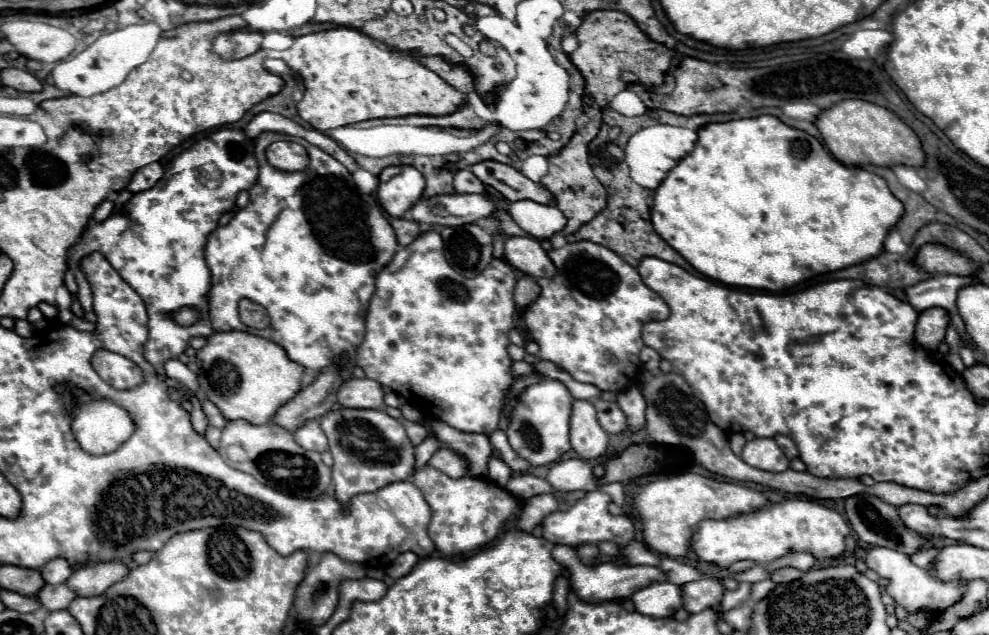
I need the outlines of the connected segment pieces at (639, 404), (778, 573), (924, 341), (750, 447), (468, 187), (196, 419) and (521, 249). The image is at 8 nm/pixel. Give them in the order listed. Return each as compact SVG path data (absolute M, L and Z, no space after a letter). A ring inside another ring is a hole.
M634 385L622 393L618 393L618 405L628 417L628 425L632 431L640 429L644 425L644 409L646 409L646 399L642 395L642 387Z
M782 567L782 569L776 569L776 571L770 575L770 579L772 579L774 583L790 583L790 581L798 579L800 575L802 575L802 571L794 569L794 567Z
M932 307L920 313L920 321L916 323L916 341L930 351L936 351L938 343L944 341L946 329L950 325L950 315L942 307Z
M754 439L748 441L744 445L742 451L742 459L752 465L758 467L762 471L786 471L788 469L788 459L782 453L782 449L776 445L774 439Z
M462 169L454 173L453 186L456 193L478 193L478 195L488 195L486 185L470 171Z
M194 399L194 409L192 409L192 413L190 413L190 419L192 419L194 431L200 433L200 435L204 435L208 423L206 423L206 417L204 417L204 413L202 413L202 407L200 407L198 399Z
M508 237L504 247L506 261L530 277L554 277L556 265L534 237Z

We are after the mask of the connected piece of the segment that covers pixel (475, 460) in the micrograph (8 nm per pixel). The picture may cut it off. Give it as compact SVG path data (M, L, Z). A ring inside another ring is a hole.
M430 419L432 433L444 441L450 449L462 453L470 463L470 475L486 477L486 463L492 453L492 445L488 435L474 435L474 433L460 433L450 425L444 425L440 419Z

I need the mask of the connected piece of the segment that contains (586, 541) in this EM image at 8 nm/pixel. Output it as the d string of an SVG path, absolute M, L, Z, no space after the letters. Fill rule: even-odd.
M590 491L586 493L584 499L576 501L572 507L564 509L564 511L554 511L550 513L544 521L542 521L542 533L544 539L548 539L550 543L562 543L562 545L570 545L570 547L582 547L582 545L598 545L604 541L612 541L620 547L620 553L616 557L612 557L614 565L628 565L624 561L624 547L634 539L634 525L632 519L626 515L610 515L608 511L608 503L610 497L602 491Z

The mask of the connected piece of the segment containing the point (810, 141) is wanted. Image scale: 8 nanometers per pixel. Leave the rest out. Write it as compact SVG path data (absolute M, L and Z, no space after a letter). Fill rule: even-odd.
M760 115L754 119L738 119L738 121L728 121L728 123L710 123L706 127L698 129L698 141L694 151L668 173L668 177L660 183L660 187L654 193L654 209L652 209L652 225L654 231L670 245L674 247L698 273L720 281L724 285L732 287L750 287L750 289L765 290L771 293L785 292L791 290L808 279L814 279L824 273L840 271L864 261L870 261L878 257L884 249L884 239L890 233L890 229L896 227L896 221L904 215L904 205L892 197L886 181L870 171L856 169L856 167L846 167L838 159L834 159L822 143L794 127L788 127L782 123L778 117L772 115Z

